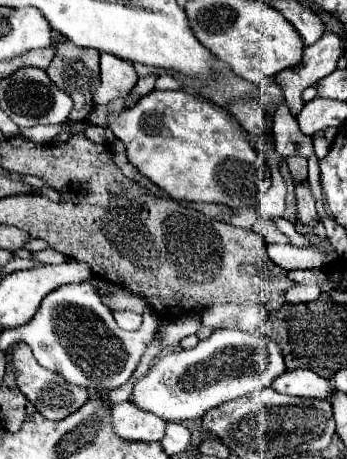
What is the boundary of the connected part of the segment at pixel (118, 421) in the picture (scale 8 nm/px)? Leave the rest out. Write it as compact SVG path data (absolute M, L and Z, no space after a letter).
M114 405L112 423L120 437L130 441L162 441L166 421L136 405Z

